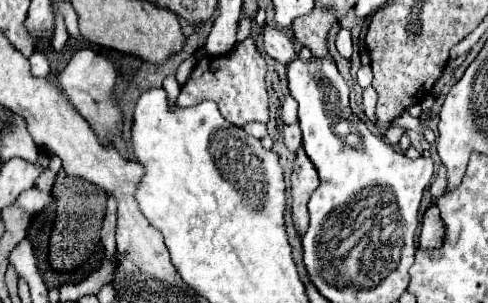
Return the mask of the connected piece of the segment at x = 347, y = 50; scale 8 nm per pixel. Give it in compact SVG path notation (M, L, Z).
M340 27L338 35L336 35L336 49L338 49L338 53L340 53L344 59L350 59L350 55L352 55L353 52L353 41L350 29L342 29L342 27Z

